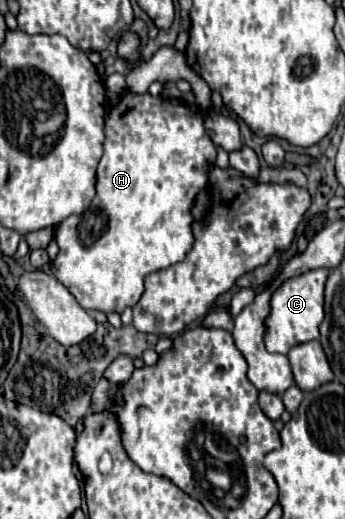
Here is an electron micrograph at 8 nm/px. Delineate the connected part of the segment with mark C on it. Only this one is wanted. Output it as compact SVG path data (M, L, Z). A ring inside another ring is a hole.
M326 268L308 270L296 278L288 278L274 290L270 298L270 314L266 318L264 342L270 352L288 354L290 348L320 338L318 326L324 318L324 284L328 278Z

